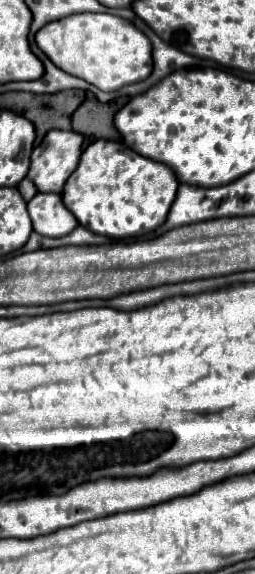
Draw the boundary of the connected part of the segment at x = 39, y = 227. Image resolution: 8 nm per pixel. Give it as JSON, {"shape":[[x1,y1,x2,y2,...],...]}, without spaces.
{"shape":[[35,194,35,198,27,202,27,210,33,230,41,236,61,238,79,226,79,222,65,208,59,194]]}

